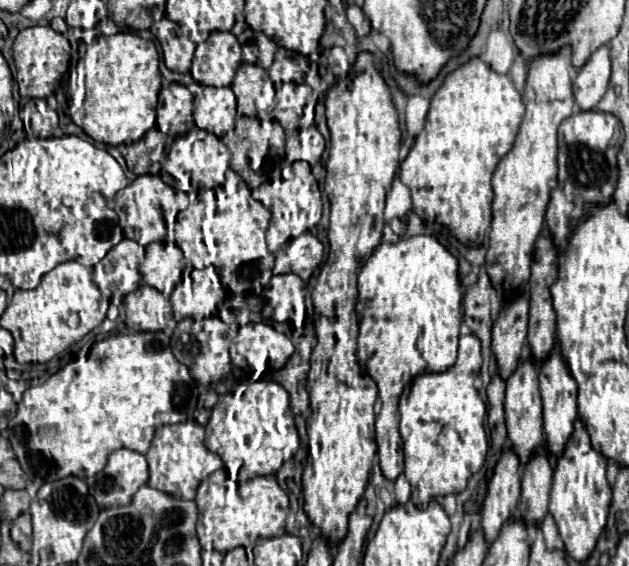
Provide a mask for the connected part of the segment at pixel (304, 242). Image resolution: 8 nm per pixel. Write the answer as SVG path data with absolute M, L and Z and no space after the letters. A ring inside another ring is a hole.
M310 232L300 234L296 240L288 242L282 250L278 250L275 255L275 265L273 276L284 275L294 272L300 276L304 282L312 276L316 266L323 262L324 246L316 236Z

